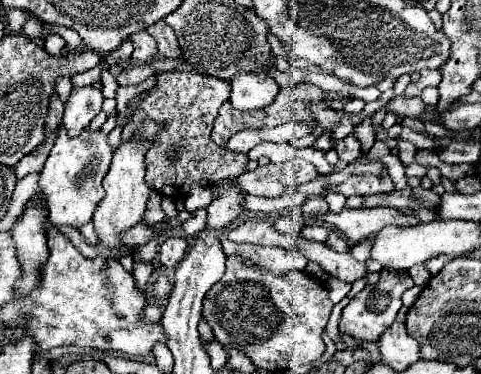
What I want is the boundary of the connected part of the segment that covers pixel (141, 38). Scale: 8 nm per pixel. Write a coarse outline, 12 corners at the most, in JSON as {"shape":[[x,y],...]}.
{"shape":[[147,31],[129,39],[135,45],[133,61],[145,63],[157,55],[155,39]]}

